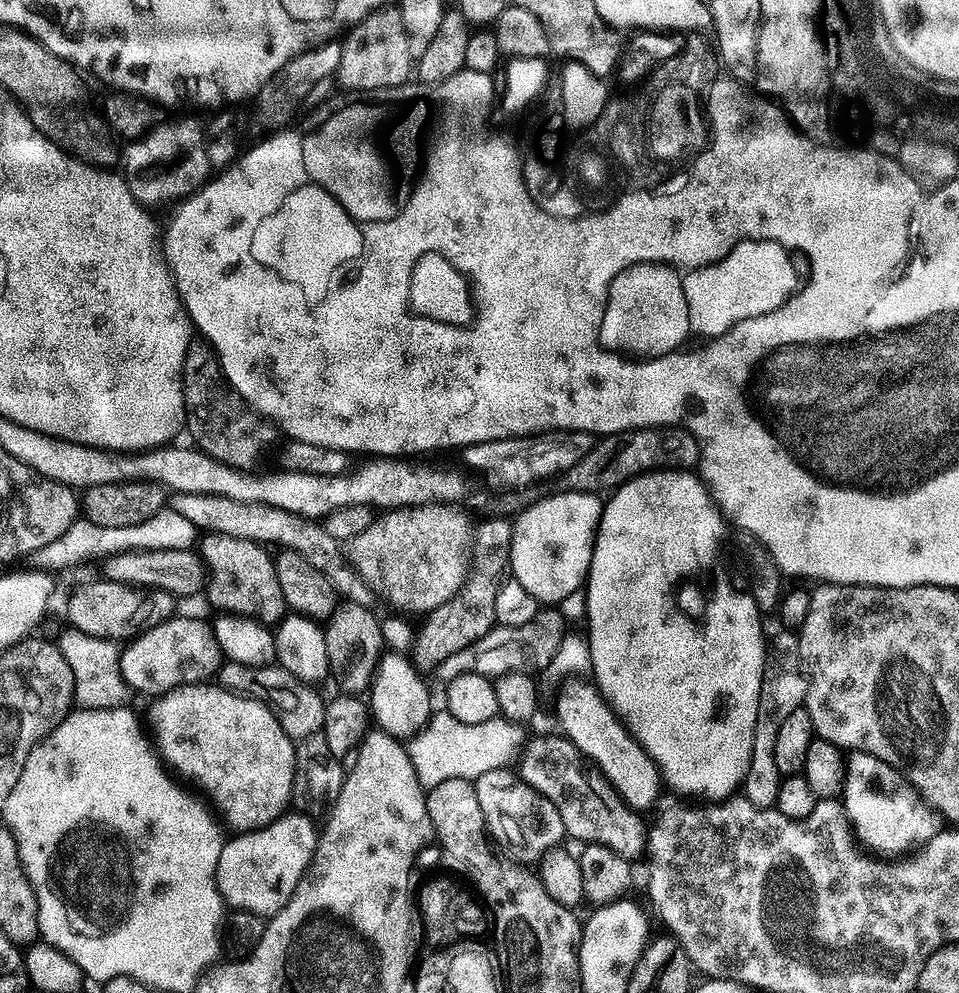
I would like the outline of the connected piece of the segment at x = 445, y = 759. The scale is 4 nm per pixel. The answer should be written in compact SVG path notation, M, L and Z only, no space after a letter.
M446 710L433 711L428 723L407 741L408 758L416 783L427 790L438 786L446 778L466 778L475 781L486 770L503 768L517 757L525 743L525 729L499 715L490 722L466 724L458 722L454 714Z

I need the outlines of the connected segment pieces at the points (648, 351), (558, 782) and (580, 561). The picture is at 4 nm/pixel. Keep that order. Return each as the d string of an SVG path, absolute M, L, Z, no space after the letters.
M636 264L619 272L608 286L608 294L602 304L602 315L598 320L598 340L609 352L627 354L632 358L651 358L675 352L687 336L688 311L681 277L671 267L662 264Z
M532 737L523 745L518 763L518 776L525 787L546 797L558 811L565 833L580 841L580 844L596 844L614 850L619 856L635 859L643 853L646 842L646 824L639 820L637 813L617 801L608 804L590 784L583 770L579 752L563 737Z
M553 491L541 501L535 502L525 512L512 520L512 545L508 555L511 579L522 582L538 602L562 601L582 588L585 583L589 558L592 556L592 540L600 522L602 500L597 493Z

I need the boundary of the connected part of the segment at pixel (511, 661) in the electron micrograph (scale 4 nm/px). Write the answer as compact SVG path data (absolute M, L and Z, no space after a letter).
M542 620L513 628L493 626L487 634L478 638L478 642L466 646L466 650L458 650L458 654L450 654L450 658L446 658L434 669L435 675L440 675L441 681L447 682L467 672L489 678L504 676L507 672L543 673L559 650L562 630L558 625Z

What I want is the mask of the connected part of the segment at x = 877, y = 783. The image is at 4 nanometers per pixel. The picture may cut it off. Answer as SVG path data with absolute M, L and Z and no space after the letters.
M849 751L842 773L842 811L855 839L865 849L873 848L876 852L904 852L907 848L915 849L927 844L928 839L936 835L938 826L932 822L932 814L925 805L919 799L911 800L906 793L899 792L886 781L894 774L888 764L865 752Z

